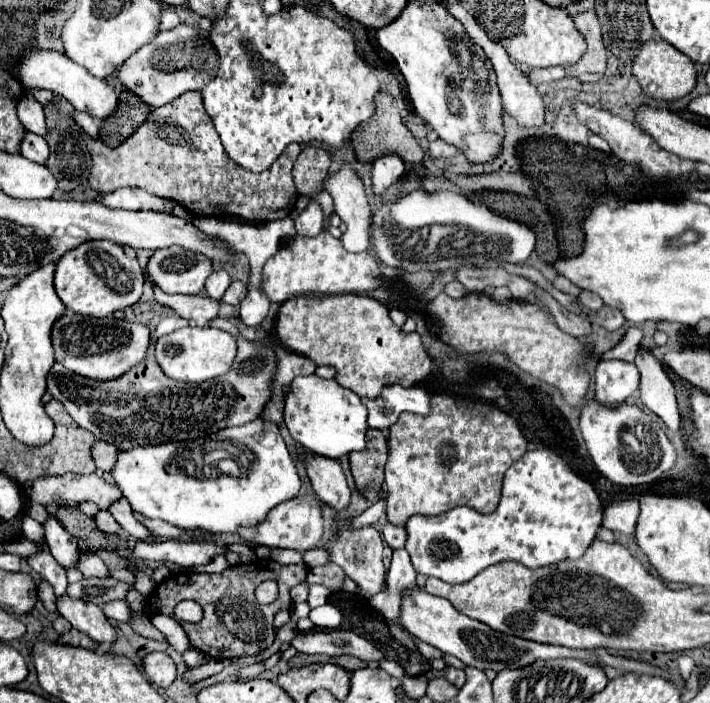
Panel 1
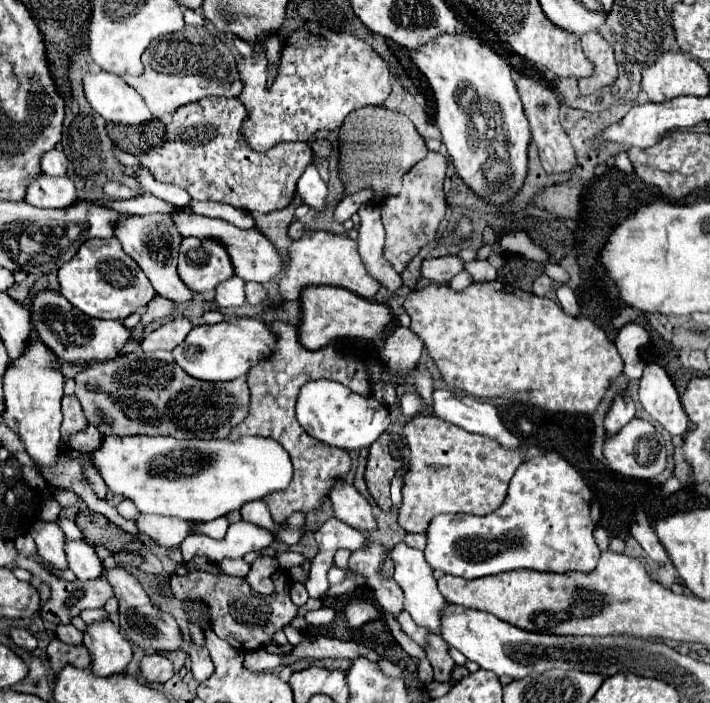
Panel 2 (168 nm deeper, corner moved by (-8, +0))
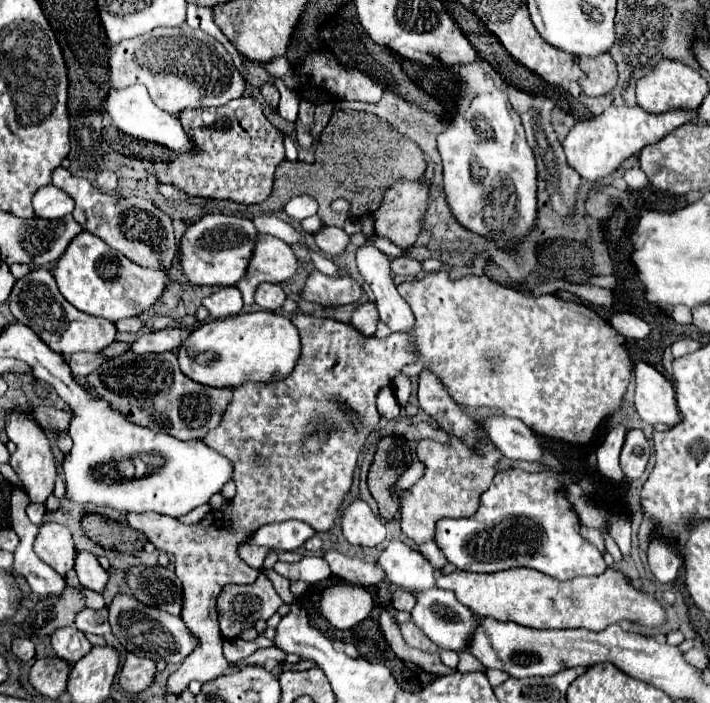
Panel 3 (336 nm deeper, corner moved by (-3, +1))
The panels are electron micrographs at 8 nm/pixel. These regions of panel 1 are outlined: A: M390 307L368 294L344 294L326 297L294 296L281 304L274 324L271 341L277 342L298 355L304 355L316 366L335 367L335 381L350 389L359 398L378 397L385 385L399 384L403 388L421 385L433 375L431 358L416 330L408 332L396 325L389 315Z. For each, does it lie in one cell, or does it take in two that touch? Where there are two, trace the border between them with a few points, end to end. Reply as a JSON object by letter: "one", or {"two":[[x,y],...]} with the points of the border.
{"A":"one"}

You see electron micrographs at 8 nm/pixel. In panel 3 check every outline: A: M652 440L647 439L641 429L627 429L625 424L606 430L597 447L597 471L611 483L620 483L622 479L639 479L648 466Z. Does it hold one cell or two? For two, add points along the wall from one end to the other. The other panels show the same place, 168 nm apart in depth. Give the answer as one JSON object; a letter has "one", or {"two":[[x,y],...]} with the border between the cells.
{"A":{"two":[[628,430],[625,433],[618,455],[618,465],[625,478]]}}

